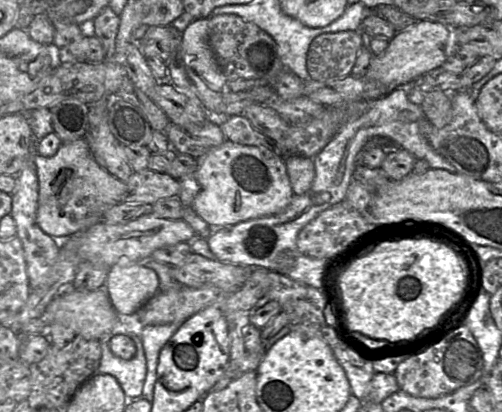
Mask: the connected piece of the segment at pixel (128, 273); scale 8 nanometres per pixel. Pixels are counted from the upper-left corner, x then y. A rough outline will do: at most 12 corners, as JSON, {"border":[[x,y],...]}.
{"border":[[137,261],[113,265],[105,285],[128,316],[159,292],[157,273]]}

